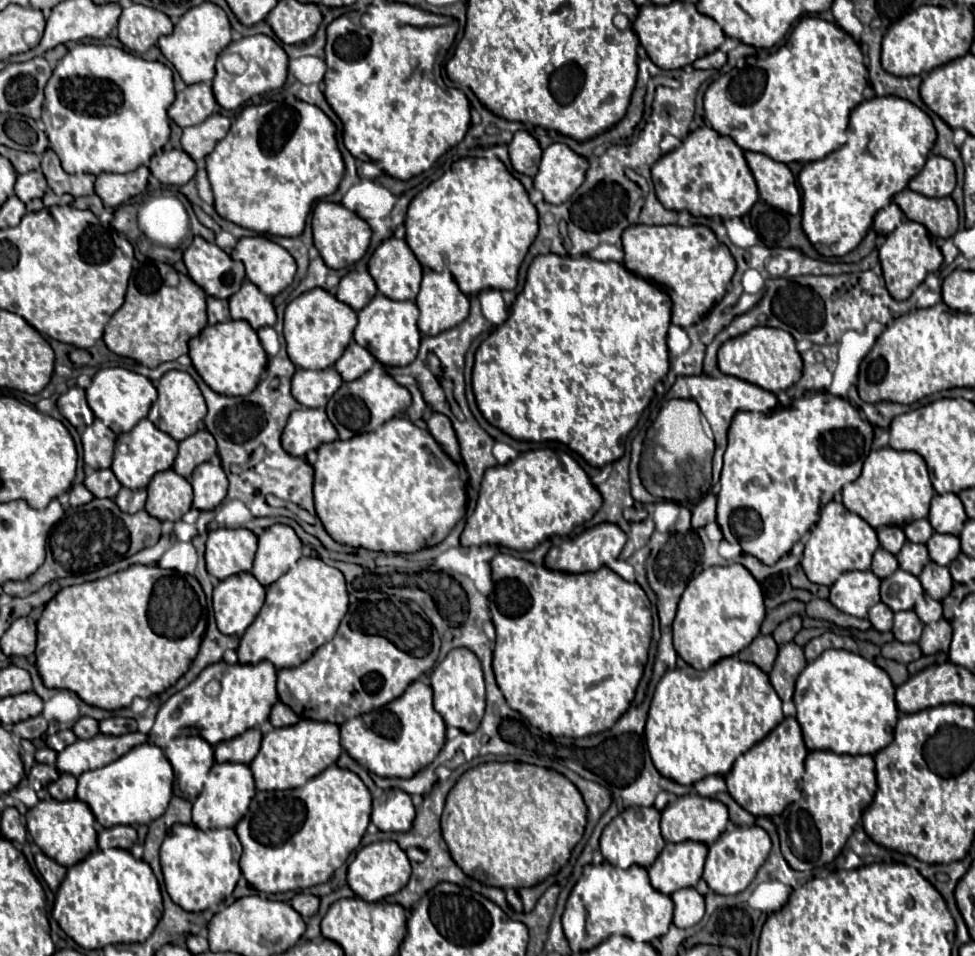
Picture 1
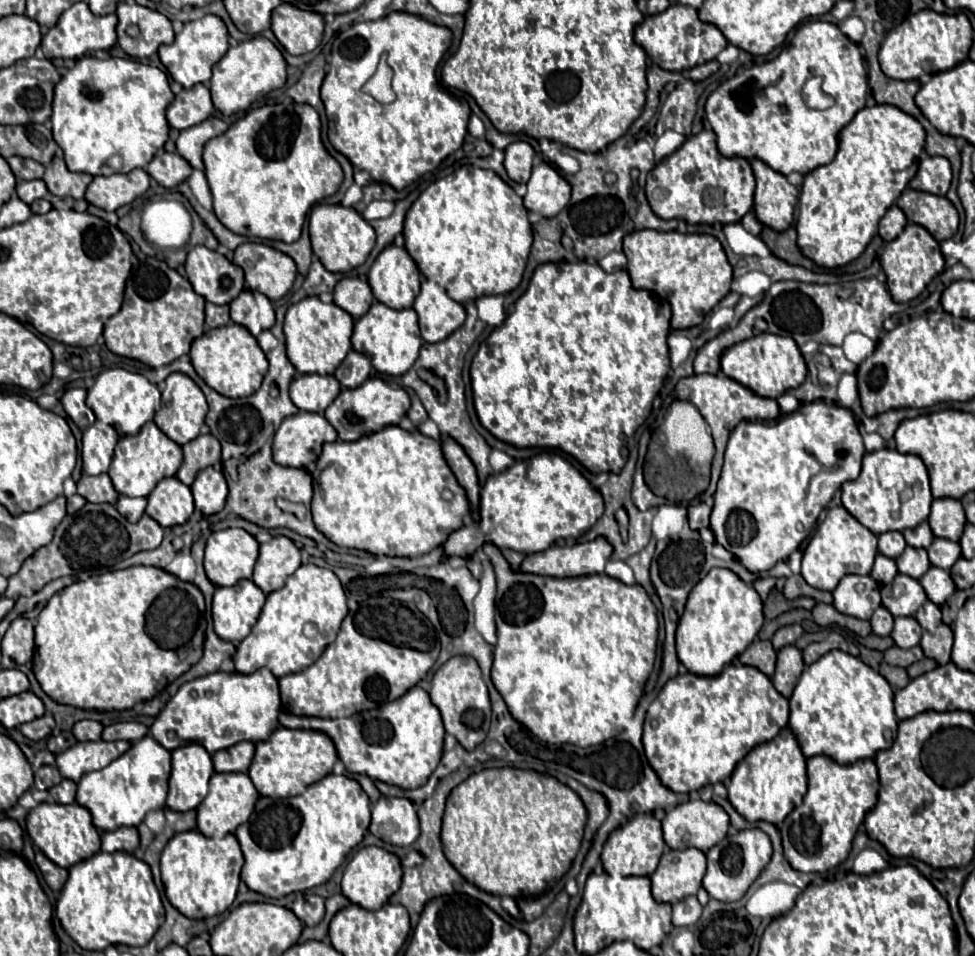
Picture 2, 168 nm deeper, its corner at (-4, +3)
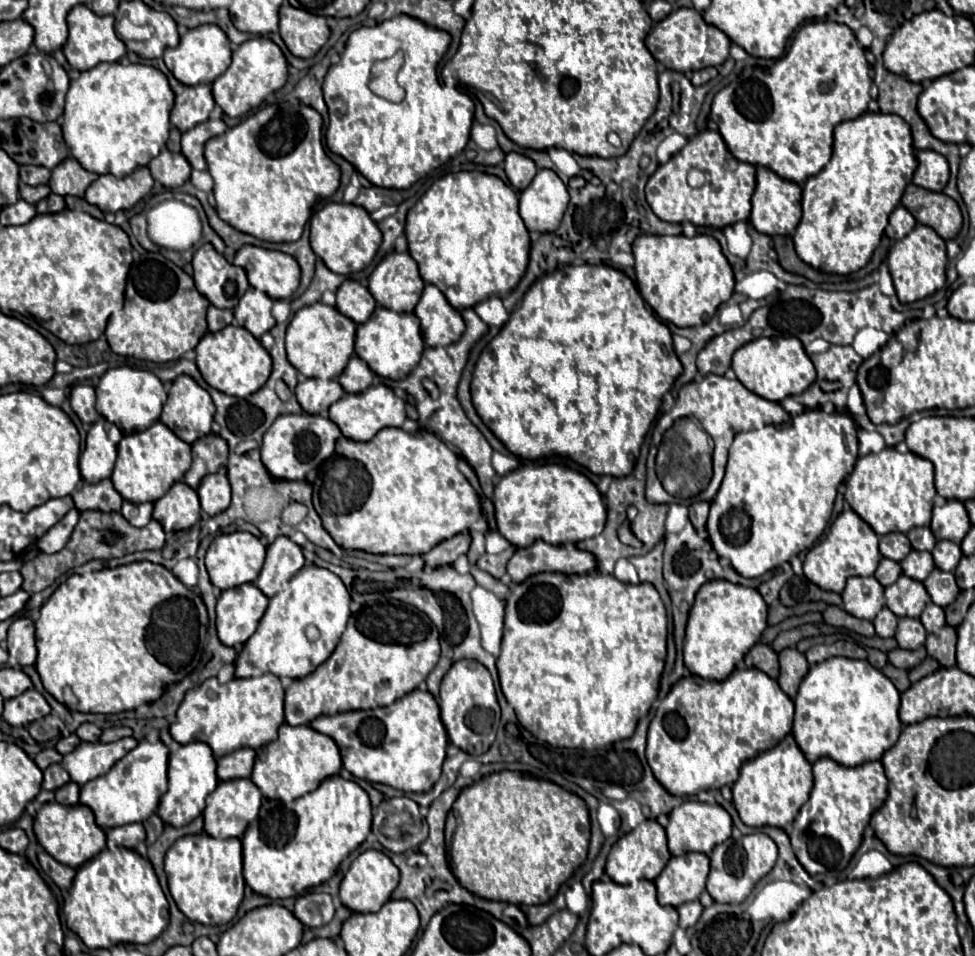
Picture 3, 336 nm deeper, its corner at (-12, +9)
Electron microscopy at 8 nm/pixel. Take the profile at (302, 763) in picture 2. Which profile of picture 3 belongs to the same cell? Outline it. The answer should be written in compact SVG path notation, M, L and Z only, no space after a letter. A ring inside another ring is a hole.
M279 726L279 738L257 750L251 780L265 798L291 802L307 792L313 792L325 778L339 774L341 752L335 740L315 732L309 726Z

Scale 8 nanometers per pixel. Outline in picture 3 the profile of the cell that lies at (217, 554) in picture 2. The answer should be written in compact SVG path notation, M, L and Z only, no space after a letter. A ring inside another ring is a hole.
M239 530L217 536L211 542L207 556L205 556L205 564L209 570L211 582L219 590L235 588L245 582L255 582L255 578L259 576L259 570L263 566L263 560L265 560L265 546L261 544L261 540L249 532L239 532Z

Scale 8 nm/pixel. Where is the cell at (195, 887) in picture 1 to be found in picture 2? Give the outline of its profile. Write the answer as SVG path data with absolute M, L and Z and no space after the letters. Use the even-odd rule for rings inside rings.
M199 830L175 834L161 854L161 878L167 900L187 918L211 918L221 914L237 896L241 866L243 854L237 838L231 834L223 838L207 838L199 834Z

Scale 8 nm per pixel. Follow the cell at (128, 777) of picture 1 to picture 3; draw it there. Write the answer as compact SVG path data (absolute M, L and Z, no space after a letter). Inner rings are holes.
M141 740L107 774L83 784L79 802L93 810L95 822L101 828L145 822L153 812L157 812L161 796L167 792L167 764L169 748L161 740L157 742Z

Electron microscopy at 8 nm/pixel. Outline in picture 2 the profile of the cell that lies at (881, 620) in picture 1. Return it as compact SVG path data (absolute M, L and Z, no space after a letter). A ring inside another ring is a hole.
M879 606L873 616L871 616L871 628L873 628L873 634L877 636L889 636L891 630L893 630L893 616L889 614L887 608Z

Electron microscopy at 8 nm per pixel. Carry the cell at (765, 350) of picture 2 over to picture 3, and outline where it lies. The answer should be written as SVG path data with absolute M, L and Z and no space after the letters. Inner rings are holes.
M759 338L741 346L733 354L731 368L737 374L737 380L743 382L751 392L761 398L781 402L785 396L801 394L809 384L815 382L815 366L807 356L799 338Z

